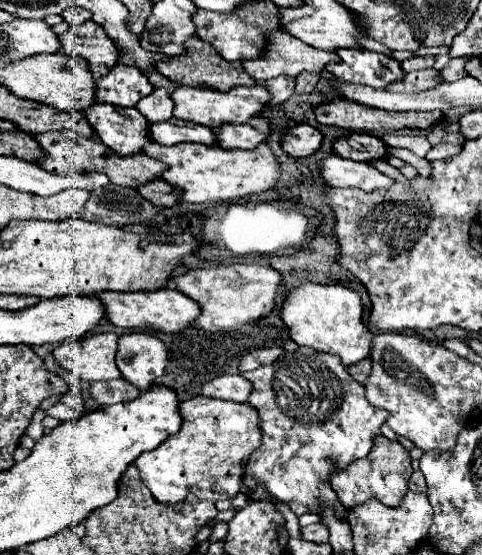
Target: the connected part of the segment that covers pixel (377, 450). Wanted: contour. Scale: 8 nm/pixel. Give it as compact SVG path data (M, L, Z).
M384 435L374 439L372 451L354 463L350 463L344 471L332 475L332 489L338 493L338 499L348 507L356 507L370 497L376 497L388 507L396 507L408 491L408 479L412 475L412 457L410 451L404 449L398 441L390 441Z

